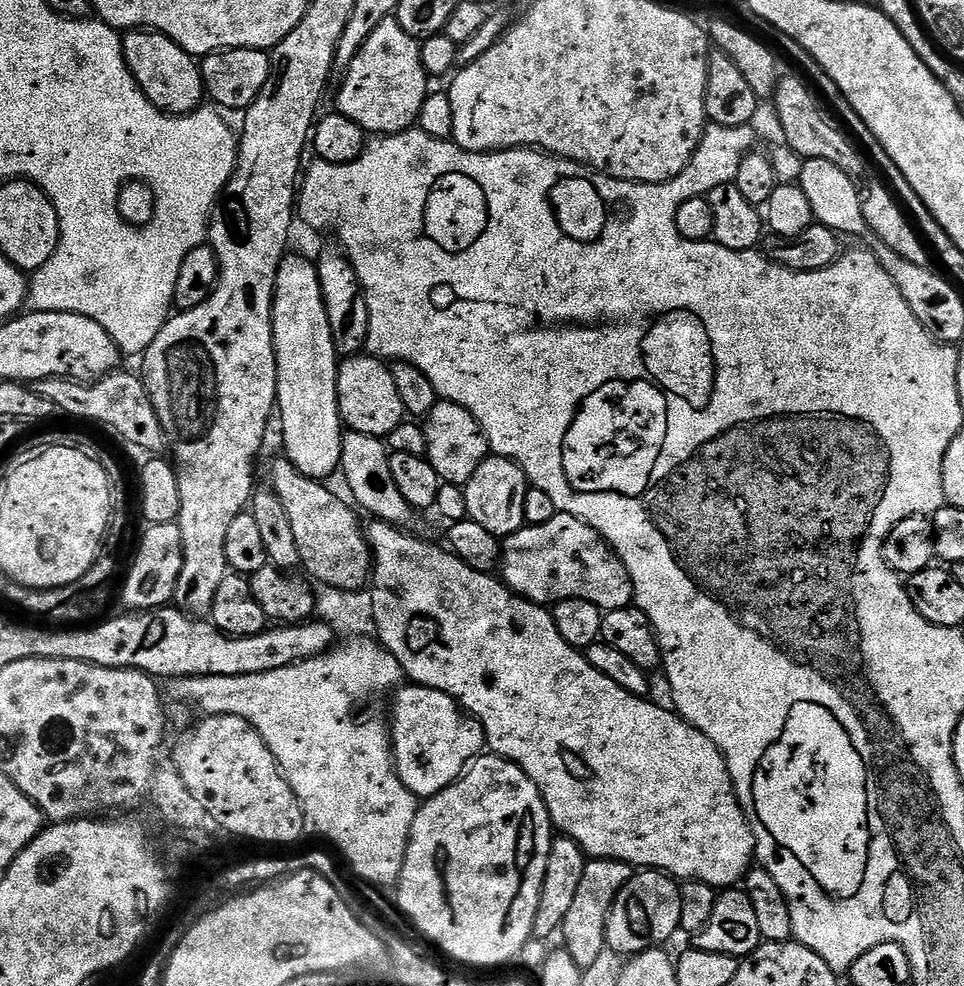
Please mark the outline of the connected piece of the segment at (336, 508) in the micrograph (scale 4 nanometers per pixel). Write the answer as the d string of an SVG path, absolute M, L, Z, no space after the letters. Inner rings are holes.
M286 458L279 459L272 464L270 487L282 498L282 506L286 506L303 571L319 585L354 592L363 589L371 581L374 557L365 529L362 524L360 528L356 517L357 509L347 499L339 500L321 481L302 474Z

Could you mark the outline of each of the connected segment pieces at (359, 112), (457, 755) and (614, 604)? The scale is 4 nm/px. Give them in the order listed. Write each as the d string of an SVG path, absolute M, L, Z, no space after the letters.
M395 18L378 22L374 34L366 38L362 50L354 54L354 62L350 62L348 71L343 73L340 84L340 93L336 96L335 107L350 122L358 122L365 133L375 134L376 136L392 136L395 132L409 131L419 121L422 102L426 102L430 91L430 77L428 71L422 66L420 61L421 41L416 40Z
M405 683L395 689L392 698L390 735L396 773L416 797L437 796L460 779L472 761L485 751L484 727L465 714L450 694L421 684Z
M557 512L554 518L550 518L550 522L529 524L503 537L498 572L512 591L533 600L535 604L545 606L570 598L582 598L586 602L594 602L594 606L606 613L633 607L636 599L630 574L611 546L586 522L565 512Z

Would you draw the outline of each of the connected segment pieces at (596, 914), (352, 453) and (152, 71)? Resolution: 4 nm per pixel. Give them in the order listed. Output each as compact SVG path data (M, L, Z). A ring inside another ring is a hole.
M589 859L586 871L582 873L582 882L574 893L570 902L570 910L566 914L566 922L562 922L559 935L564 936L562 948L569 952L579 968L585 970L593 965L607 949L606 922L610 918L610 910L626 882L634 874L632 865L617 860L593 860Z
M348 430L345 431L342 442L339 471L342 476L344 472L344 480L348 483L349 490L352 491L351 499L361 509L364 507L369 512L369 517L385 520L387 524L408 526L414 516L414 510L406 502L406 498L402 498L402 490L398 490L398 486L394 486L394 478L390 474L389 455L389 449L381 437L358 434Z
M128 30L123 33L122 39L126 66L155 108L160 108L169 116L185 116L205 103L204 79L199 63L182 50L182 46L161 32L151 30Z

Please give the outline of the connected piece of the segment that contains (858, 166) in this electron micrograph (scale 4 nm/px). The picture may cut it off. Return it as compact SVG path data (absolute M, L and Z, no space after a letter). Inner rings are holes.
M785 75L776 86L774 105L776 104L776 116L780 119L780 128L784 131L785 138L788 139L785 140L787 147L791 148L797 157L804 160L834 162L834 166L838 166L838 170L842 170L842 174L846 174L846 178L857 182L863 181L865 157L862 155L861 149L855 143L852 145L844 137L845 129L839 123L836 125L824 113L825 105L818 99L817 93L813 92L796 76Z

